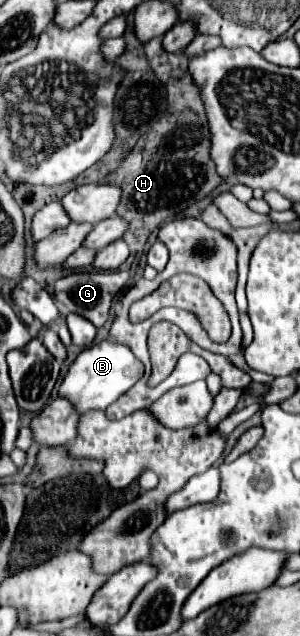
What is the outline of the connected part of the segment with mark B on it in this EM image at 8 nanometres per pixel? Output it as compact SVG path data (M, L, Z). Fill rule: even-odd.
M101 341L97 345L83 349L71 363L59 387L59 397L69 399L69 403L73 403L79 415L85 411L103 411L109 407L109 403L121 397L129 387L133 387L133 383L141 375L143 375L143 363L131 353L129 347L111 341Z

